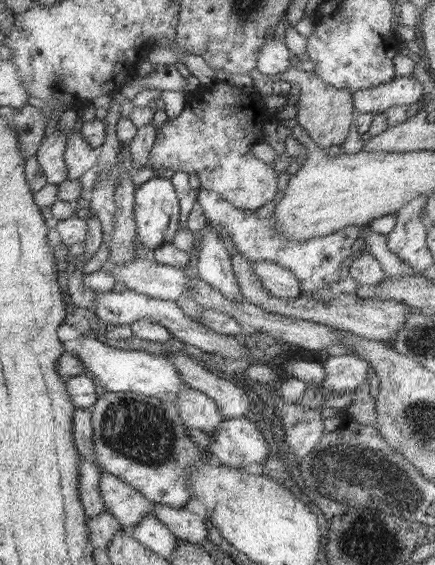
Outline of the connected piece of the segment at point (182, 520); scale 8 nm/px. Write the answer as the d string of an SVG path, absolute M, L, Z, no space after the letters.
M156 504L154 517L179 540L202 546L209 537L207 522L185 508L175 509L168 505Z

